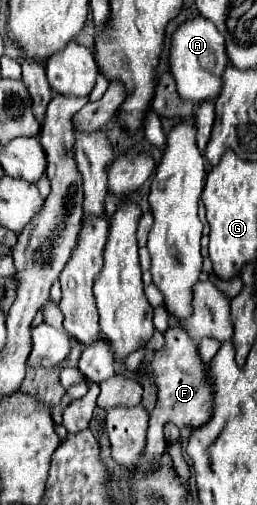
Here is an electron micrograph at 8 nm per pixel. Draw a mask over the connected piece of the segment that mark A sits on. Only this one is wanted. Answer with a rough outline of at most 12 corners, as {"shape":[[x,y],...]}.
{"shape":[[204,18],[172,34],[170,72],[184,100],[216,98],[228,66]]}

